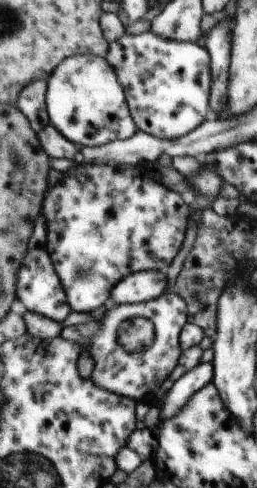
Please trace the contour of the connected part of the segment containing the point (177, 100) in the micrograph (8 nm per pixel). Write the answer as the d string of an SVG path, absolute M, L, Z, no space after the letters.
M148 31L140 35L128 35L124 33L117 41L109 44L106 53L107 61L111 61L111 65L115 65L115 73L119 73L119 81L123 81L123 85L127 85L127 97L131 97L131 117L135 117L135 125L139 125L139 132L149 134L150 136L161 138L162 140L172 140L183 137L186 133L193 131L198 125L201 125L207 113L207 103L210 103L210 54L204 47L191 42L178 42L175 40L167 40L160 38L155 33Z

